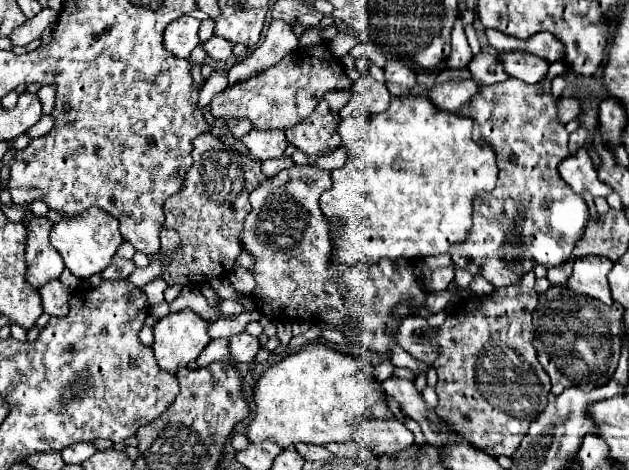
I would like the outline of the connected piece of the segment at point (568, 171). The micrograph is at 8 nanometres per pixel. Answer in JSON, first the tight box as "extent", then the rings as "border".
{"extent":[558,148,612,196],"border":[[[580,148],[574,156],[564,158],[564,162],[558,166],[558,172],[576,194],[590,192],[592,196],[608,196],[612,192],[612,188],[598,180],[596,168],[592,166],[592,158],[586,148]]]}

